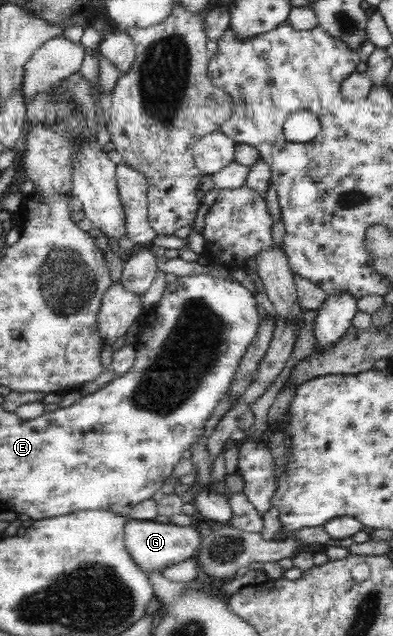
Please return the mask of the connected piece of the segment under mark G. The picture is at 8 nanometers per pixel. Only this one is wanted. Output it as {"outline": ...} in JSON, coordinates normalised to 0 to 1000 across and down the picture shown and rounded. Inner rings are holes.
{"outline":[[[331,814],[316,825],[316,847],[321,863],[331,868],[341,885],[377,901],[397,895],[415,899],[435,888],[496,877],[514,843],[494,825],[450,827],[412,816],[351,819]]]}

